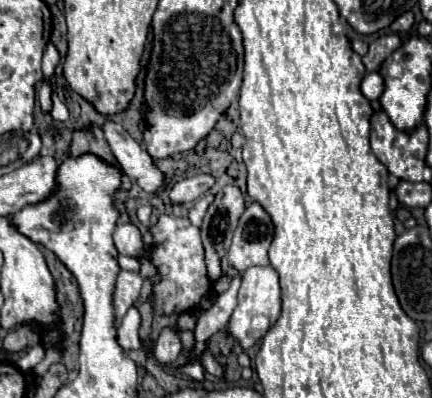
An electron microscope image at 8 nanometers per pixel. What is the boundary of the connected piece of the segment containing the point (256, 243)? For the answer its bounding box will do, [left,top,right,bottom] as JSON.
[227,202,273,272]

